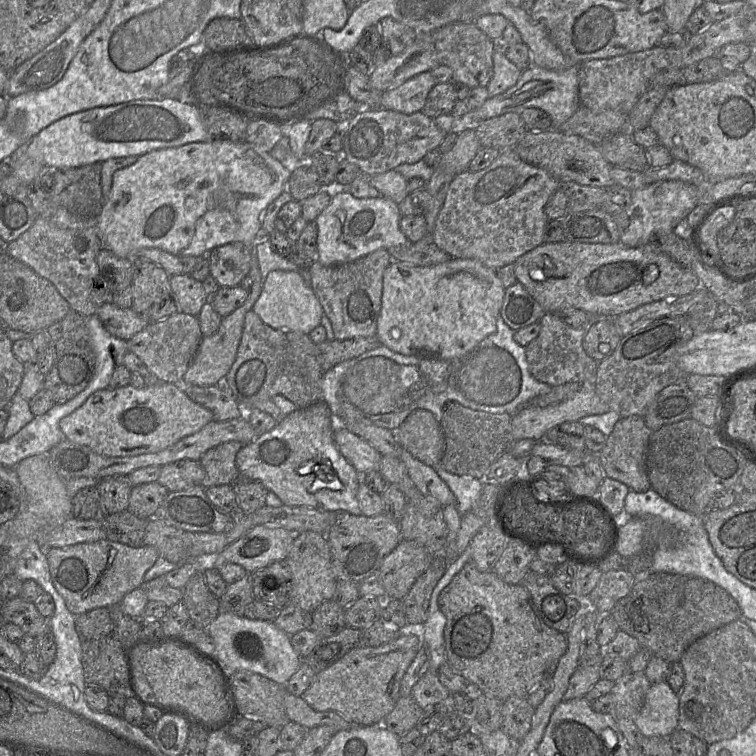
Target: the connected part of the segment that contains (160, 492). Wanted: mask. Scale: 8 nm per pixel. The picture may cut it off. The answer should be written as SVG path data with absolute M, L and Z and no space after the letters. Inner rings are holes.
M158 481L132 487L129 498L129 511L134 515L150 519L160 511L169 491Z

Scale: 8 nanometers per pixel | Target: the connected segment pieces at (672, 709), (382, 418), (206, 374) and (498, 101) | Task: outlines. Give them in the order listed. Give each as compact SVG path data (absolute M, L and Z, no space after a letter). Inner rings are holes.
M667 682L652 684L634 724L645 737L668 738L678 730L679 694Z
M499 315L496 319L496 331L483 339L465 355L451 360L427 360L415 356L396 353L384 345L342 361L323 375L321 400L330 408L336 424L339 420L359 420L393 430L399 427L415 410L424 409L433 413L440 423L442 407L448 401L455 401L464 407L487 413L515 414L535 398L547 394L552 386L538 381L530 372L525 347L514 340L515 331Z
M253 282L253 286L245 303L227 317L222 318L220 327L216 333L202 338L197 353L184 375L182 384L194 386L223 384L224 379L236 359L244 328L245 315L248 311L253 309L254 304L262 292L262 287L263 284L261 282Z
M572 64L564 70L548 70L536 65L530 65L523 70L517 83L496 96L489 97L481 107L471 110L462 117L451 114L440 115L434 118L435 124L445 132L459 134L466 128L479 125L482 121L503 115L508 112L519 114L526 108L539 108L551 118L553 127L566 122L579 108L580 99L578 91L579 64Z

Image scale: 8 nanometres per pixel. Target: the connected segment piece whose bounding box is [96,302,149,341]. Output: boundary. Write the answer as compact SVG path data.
M107 302L98 308L96 315L111 335L126 341L149 324L132 308L123 309L112 302Z

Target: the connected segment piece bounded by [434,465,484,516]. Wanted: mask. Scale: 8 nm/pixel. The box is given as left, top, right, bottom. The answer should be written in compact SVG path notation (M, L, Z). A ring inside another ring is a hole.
M440 465L434 468L454 494L459 514L462 516L469 512L480 497L484 480L451 474Z

